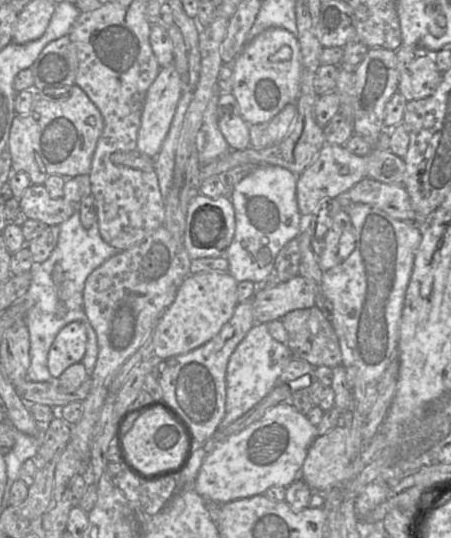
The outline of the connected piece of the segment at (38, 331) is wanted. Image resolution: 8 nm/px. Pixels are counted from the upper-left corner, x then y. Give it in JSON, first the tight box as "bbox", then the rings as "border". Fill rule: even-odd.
{"bbox":[23,206,119,382],"border":[[[78,206],[73,215],[61,223],[59,228],[58,242],[49,258],[32,267],[30,287],[23,298],[23,300],[30,301],[30,308],[25,316],[30,340],[30,366],[27,371],[27,379],[33,382],[52,380],[48,369],[49,349],[59,331],[73,321],[83,323],[86,328],[87,346],[82,363],[85,366],[87,377],[93,374],[98,357],[98,340],[84,310],[83,291],[87,277],[119,252],[102,239],[98,222],[95,222],[90,229],[82,226]]]}

